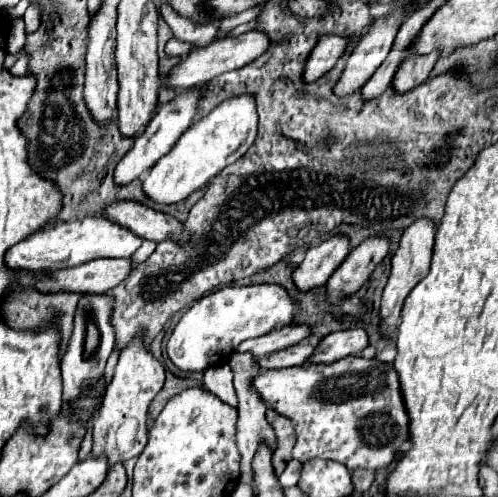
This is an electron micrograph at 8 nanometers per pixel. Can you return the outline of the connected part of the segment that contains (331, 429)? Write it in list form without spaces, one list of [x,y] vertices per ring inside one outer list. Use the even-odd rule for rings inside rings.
[[[347,356],[333,364],[303,364],[283,370],[265,370],[255,376],[253,388],[263,396],[269,408],[291,420],[297,434],[293,458],[299,462],[327,458],[345,464],[351,472],[359,468],[379,470],[387,468],[399,448],[409,442],[409,416],[401,398],[399,378],[391,364]]]

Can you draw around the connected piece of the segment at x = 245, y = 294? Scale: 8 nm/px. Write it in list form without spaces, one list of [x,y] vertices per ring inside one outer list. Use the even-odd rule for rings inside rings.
[[[277,284],[221,288],[217,292],[211,292],[205,298],[201,298],[199,302],[195,302],[183,314],[183,318],[179,320],[179,324],[175,326],[175,330],[167,342],[169,360],[179,370],[203,372],[211,366],[223,364],[233,348],[235,348],[235,352],[249,352],[253,358],[261,358],[261,356],[273,354],[277,350],[283,350],[287,346],[299,344],[309,338],[309,328],[299,326],[299,324],[289,324],[295,310],[297,310],[297,304]]]

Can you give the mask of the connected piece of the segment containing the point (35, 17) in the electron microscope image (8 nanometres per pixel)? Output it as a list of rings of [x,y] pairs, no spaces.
[[[29,6],[27,12],[23,14],[23,20],[25,20],[25,34],[31,34],[39,28],[39,10],[35,6]]]

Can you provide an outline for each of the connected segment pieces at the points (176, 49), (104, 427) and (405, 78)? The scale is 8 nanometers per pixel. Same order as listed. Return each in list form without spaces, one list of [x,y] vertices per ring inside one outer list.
[[[173,38],[173,40],[169,40],[167,42],[167,52],[169,54],[177,54],[177,56],[183,56],[183,54],[189,54],[193,50],[193,44],[191,42],[181,42],[181,40],[177,40],[177,38]]]
[[[139,338],[133,340],[119,356],[113,382],[109,384],[101,410],[93,422],[93,456],[105,456],[109,462],[109,468],[111,468],[111,464],[127,462],[143,452],[143,448],[147,444],[147,408],[149,408],[149,402],[155,398],[155,394],[163,388],[163,382],[165,382],[163,364],[149,354],[149,350],[143,346],[143,340],[139,340]]]
[[[433,52],[431,56],[411,56],[407,60],[403,60],[403,64],[397,68],[391,88],[397,94],[409,92],[411,88],[417,88],[419,84],[423,84],[431,72],[431,68],[437,62],[437,52]]]

